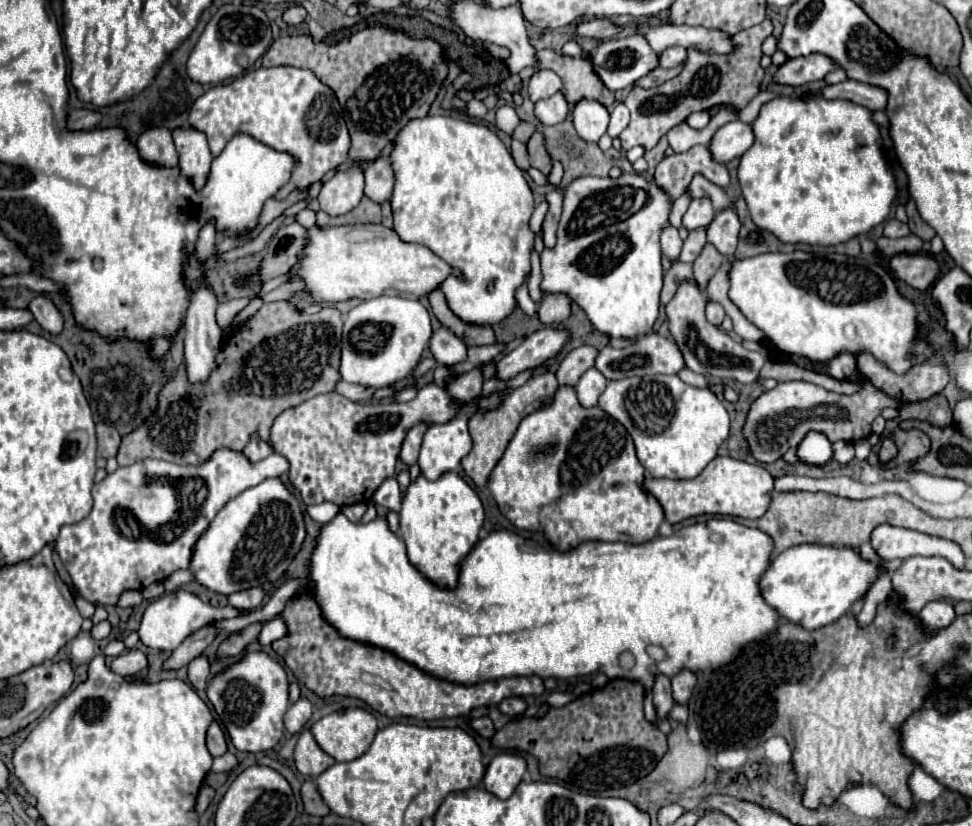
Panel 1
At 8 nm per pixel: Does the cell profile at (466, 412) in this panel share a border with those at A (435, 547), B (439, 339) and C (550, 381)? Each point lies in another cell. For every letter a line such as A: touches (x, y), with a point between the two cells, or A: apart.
A: touches (439, 475)
B: apart
C: touches (470, 437)

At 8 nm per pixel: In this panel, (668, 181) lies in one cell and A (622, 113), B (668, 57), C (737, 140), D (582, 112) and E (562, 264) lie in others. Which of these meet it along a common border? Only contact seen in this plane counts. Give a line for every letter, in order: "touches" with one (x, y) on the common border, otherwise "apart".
A: apart
B: apart
C: touches (713, 159)
D: apart
E: touches (663, 188)

